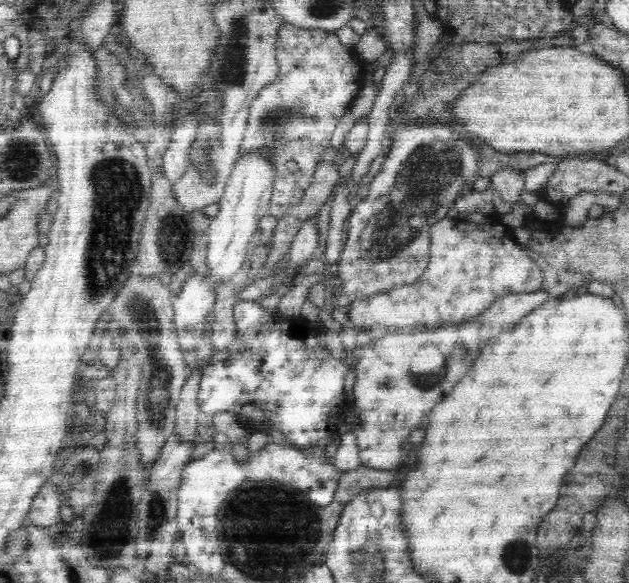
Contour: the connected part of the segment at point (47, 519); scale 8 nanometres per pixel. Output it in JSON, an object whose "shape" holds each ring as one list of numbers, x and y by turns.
{"shape":[[49,480,33,498,27,520,34,526,47,527,61,521,59,507,64,502,59,488]]}

